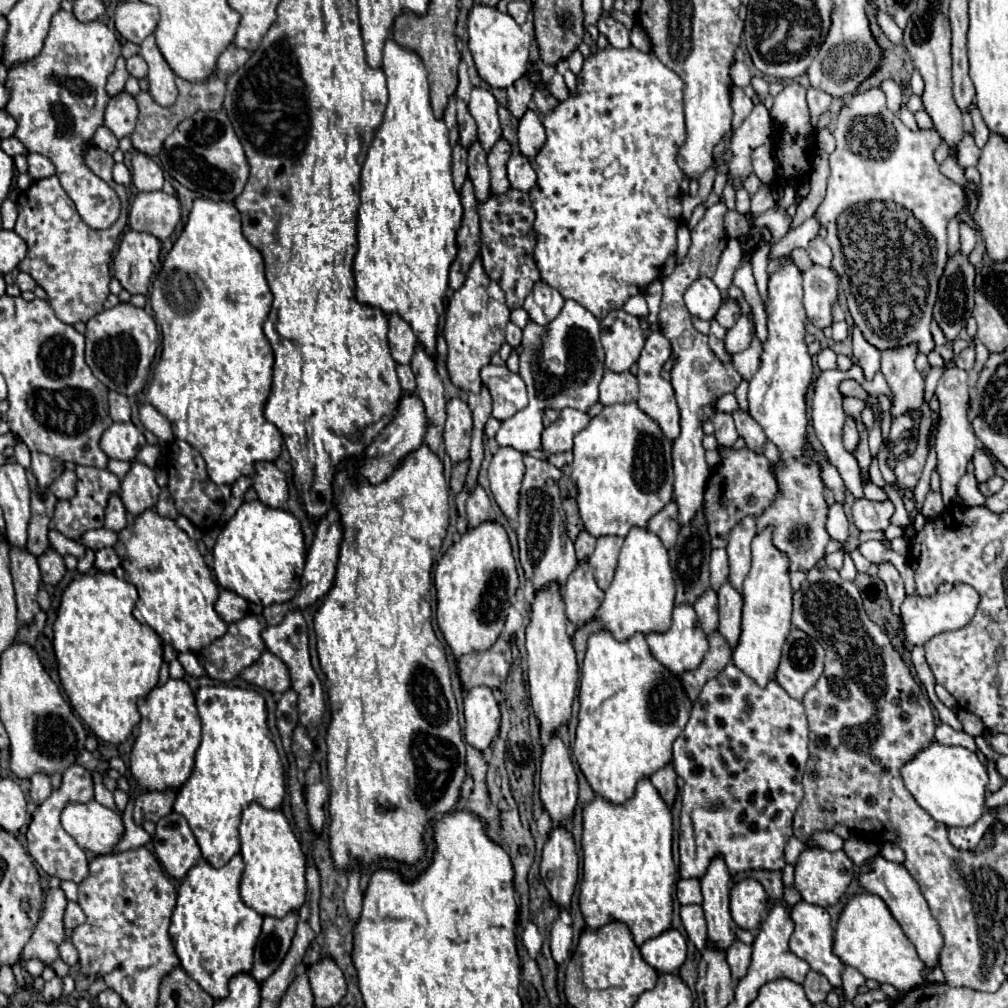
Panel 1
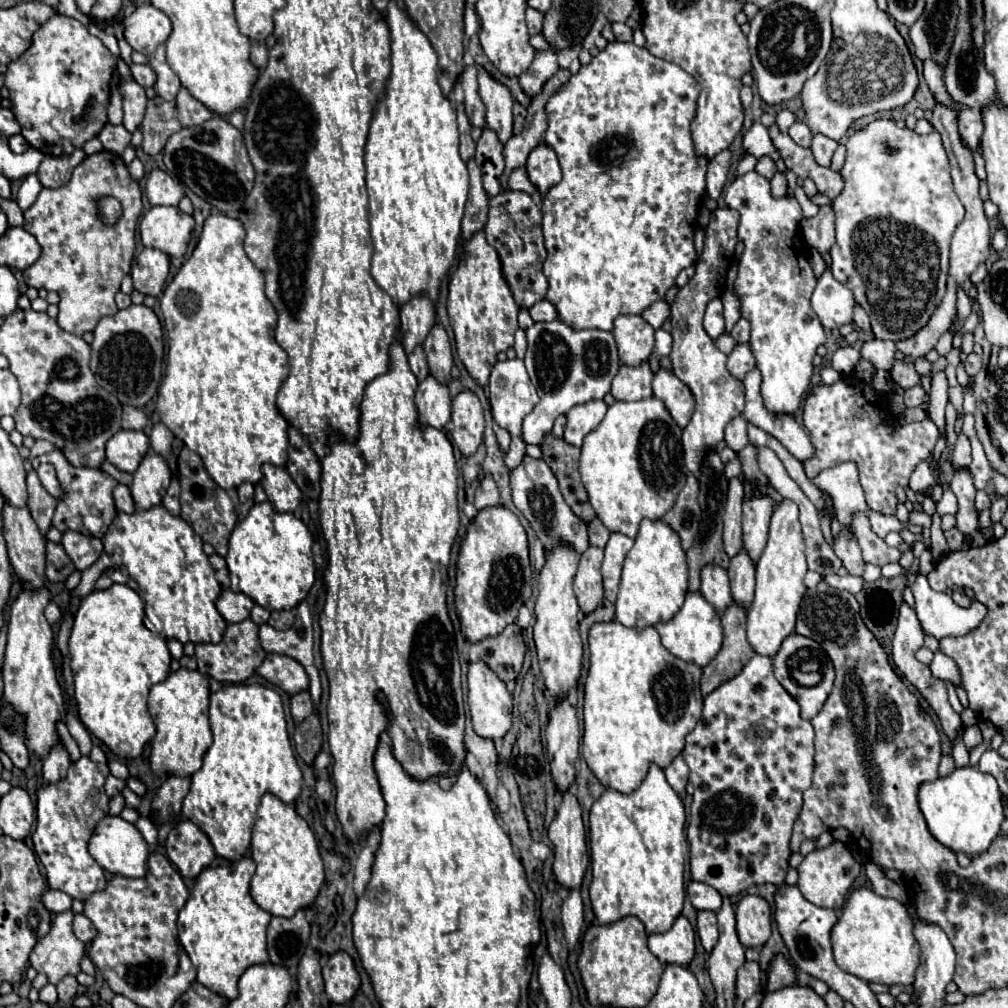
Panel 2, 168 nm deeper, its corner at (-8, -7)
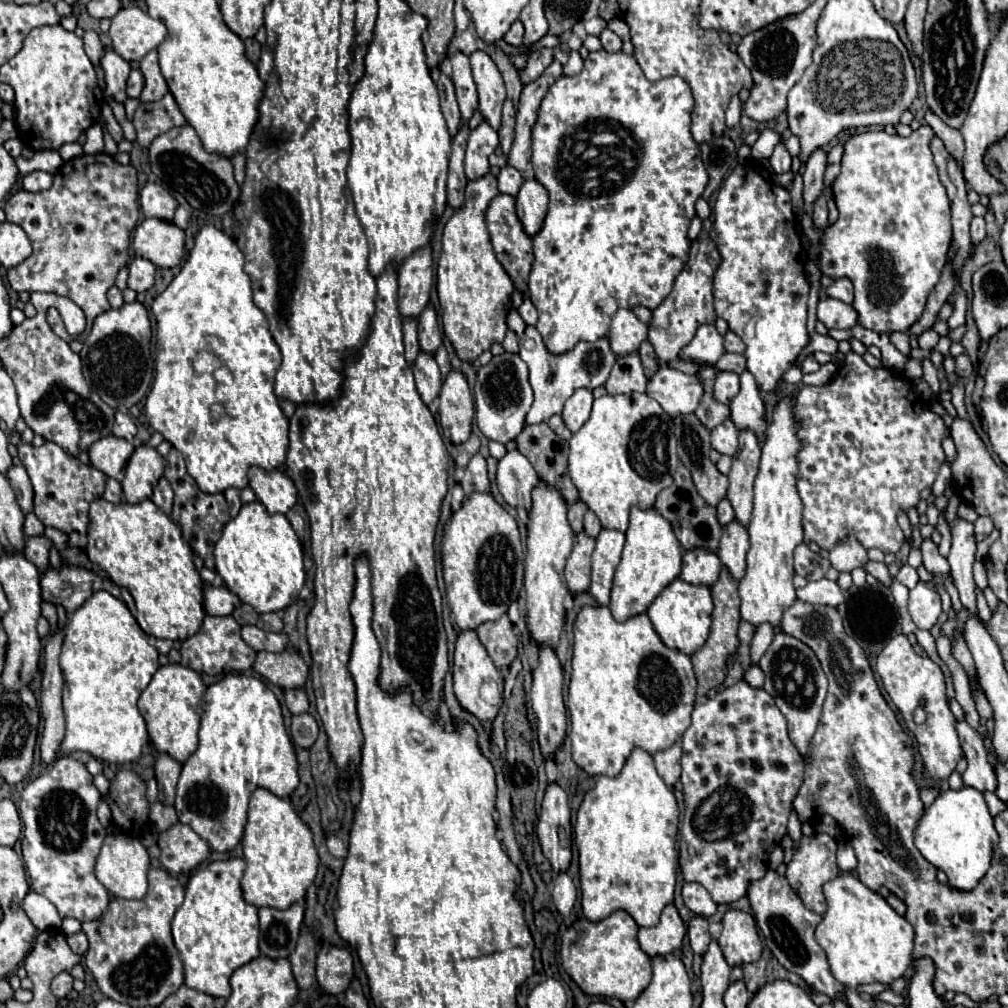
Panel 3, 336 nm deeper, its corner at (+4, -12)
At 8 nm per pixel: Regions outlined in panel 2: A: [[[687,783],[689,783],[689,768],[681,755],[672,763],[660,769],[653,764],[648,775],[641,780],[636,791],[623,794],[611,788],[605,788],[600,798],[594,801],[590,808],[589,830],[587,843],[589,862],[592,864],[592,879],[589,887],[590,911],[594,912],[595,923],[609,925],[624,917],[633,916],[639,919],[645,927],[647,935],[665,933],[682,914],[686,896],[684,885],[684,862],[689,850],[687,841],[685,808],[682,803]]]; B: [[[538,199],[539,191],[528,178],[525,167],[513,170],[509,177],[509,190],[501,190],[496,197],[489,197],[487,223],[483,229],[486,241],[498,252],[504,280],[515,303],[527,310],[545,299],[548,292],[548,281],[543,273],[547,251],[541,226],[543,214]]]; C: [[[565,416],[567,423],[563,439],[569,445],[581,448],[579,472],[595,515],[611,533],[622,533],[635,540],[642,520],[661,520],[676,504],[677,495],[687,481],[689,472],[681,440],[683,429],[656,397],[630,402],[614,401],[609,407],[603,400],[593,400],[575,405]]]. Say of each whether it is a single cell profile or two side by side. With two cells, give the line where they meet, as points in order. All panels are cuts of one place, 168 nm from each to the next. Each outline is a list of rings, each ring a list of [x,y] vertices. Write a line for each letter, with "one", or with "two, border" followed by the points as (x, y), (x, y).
A: two, border (663, 770), (665, 780), (681, 797)
B: two, border (509, 190), (527, 192), (537, 201)
C: two, border (607, 407), (599, 423), (583, 439), (581, 448)

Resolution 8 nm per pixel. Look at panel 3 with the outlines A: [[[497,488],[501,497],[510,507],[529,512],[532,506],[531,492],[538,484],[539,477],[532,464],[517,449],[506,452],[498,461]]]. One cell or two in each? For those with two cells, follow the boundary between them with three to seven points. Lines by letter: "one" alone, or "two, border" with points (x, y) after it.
A: one

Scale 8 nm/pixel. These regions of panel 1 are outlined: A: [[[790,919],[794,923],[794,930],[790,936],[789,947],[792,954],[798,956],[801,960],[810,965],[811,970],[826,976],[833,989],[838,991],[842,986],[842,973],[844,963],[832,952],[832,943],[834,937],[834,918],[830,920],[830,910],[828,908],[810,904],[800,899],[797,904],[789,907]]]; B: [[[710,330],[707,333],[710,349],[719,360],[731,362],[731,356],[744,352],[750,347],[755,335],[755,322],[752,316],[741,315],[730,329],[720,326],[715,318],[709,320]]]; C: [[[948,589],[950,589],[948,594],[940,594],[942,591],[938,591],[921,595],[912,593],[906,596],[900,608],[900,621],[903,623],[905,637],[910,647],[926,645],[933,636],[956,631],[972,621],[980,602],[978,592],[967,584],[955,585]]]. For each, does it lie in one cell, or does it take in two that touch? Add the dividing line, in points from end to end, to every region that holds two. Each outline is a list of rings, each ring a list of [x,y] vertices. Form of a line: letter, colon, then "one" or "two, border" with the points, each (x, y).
A: one
B: two, border (727, 329), (723, 340), (723, 348), (730, 357)
C: one

